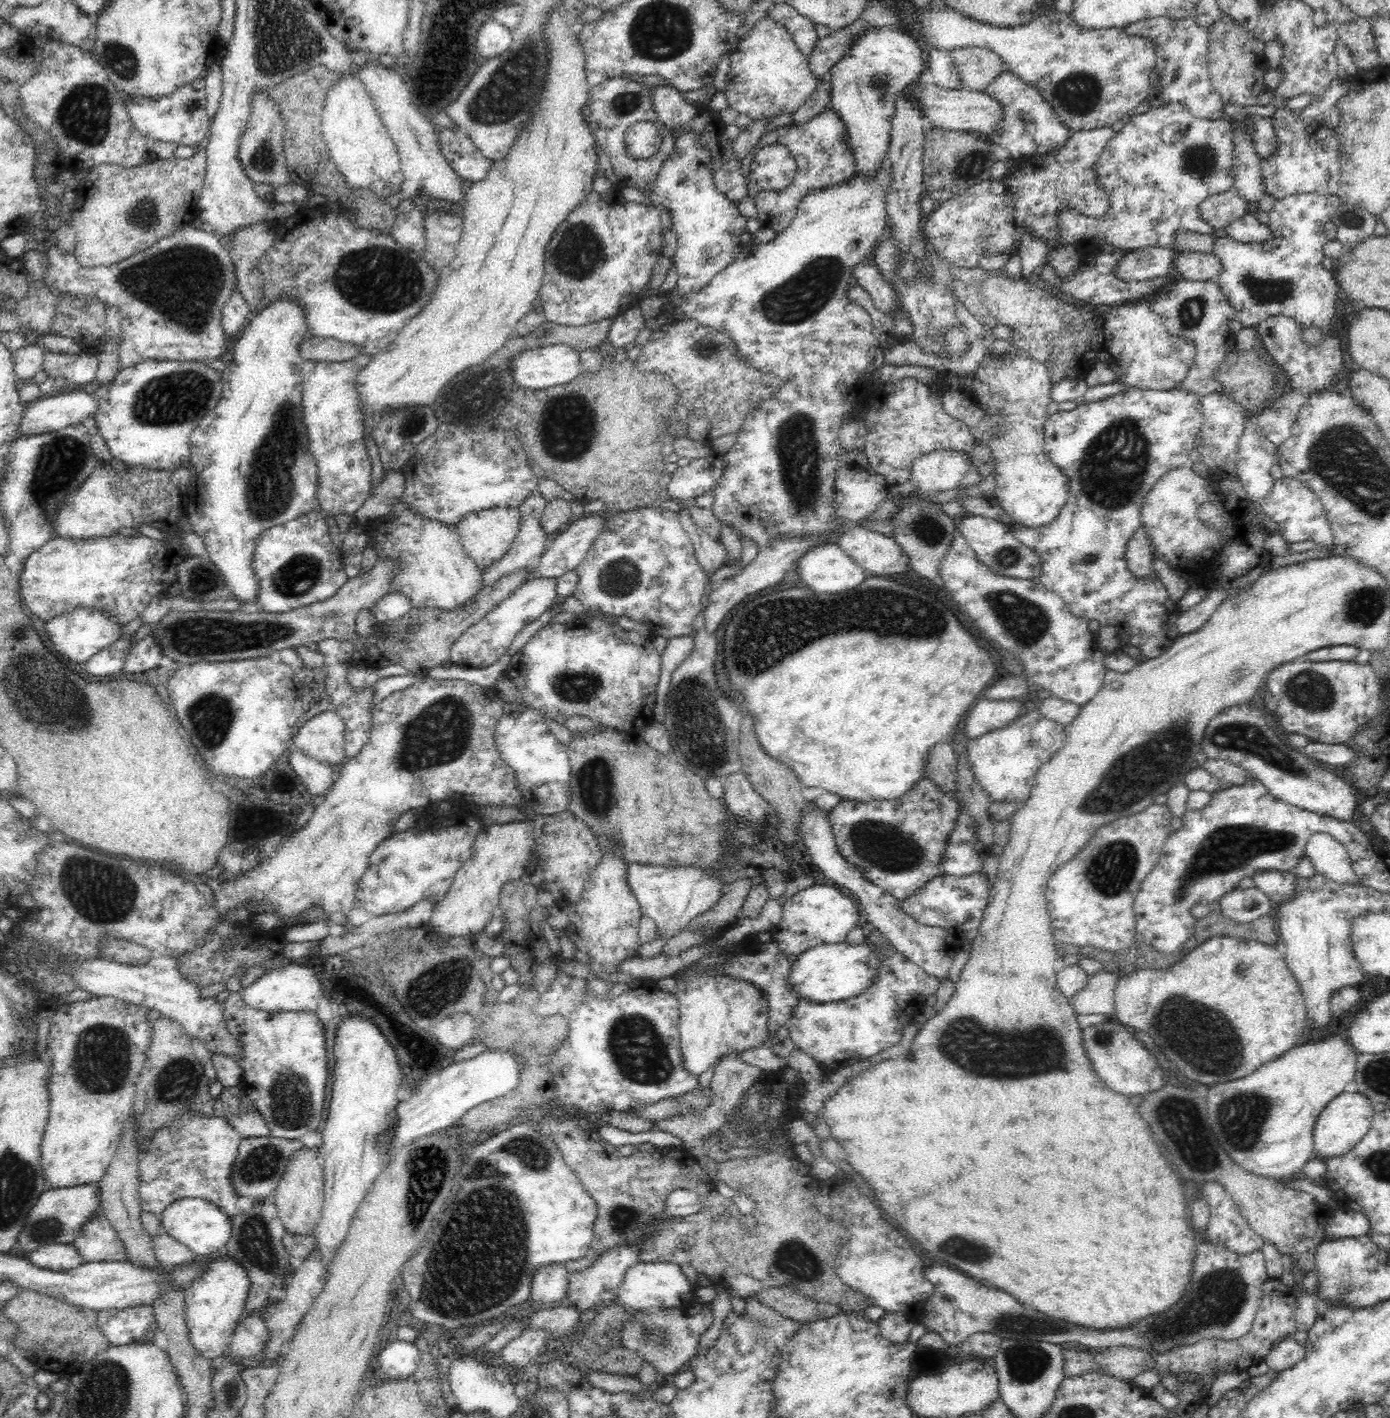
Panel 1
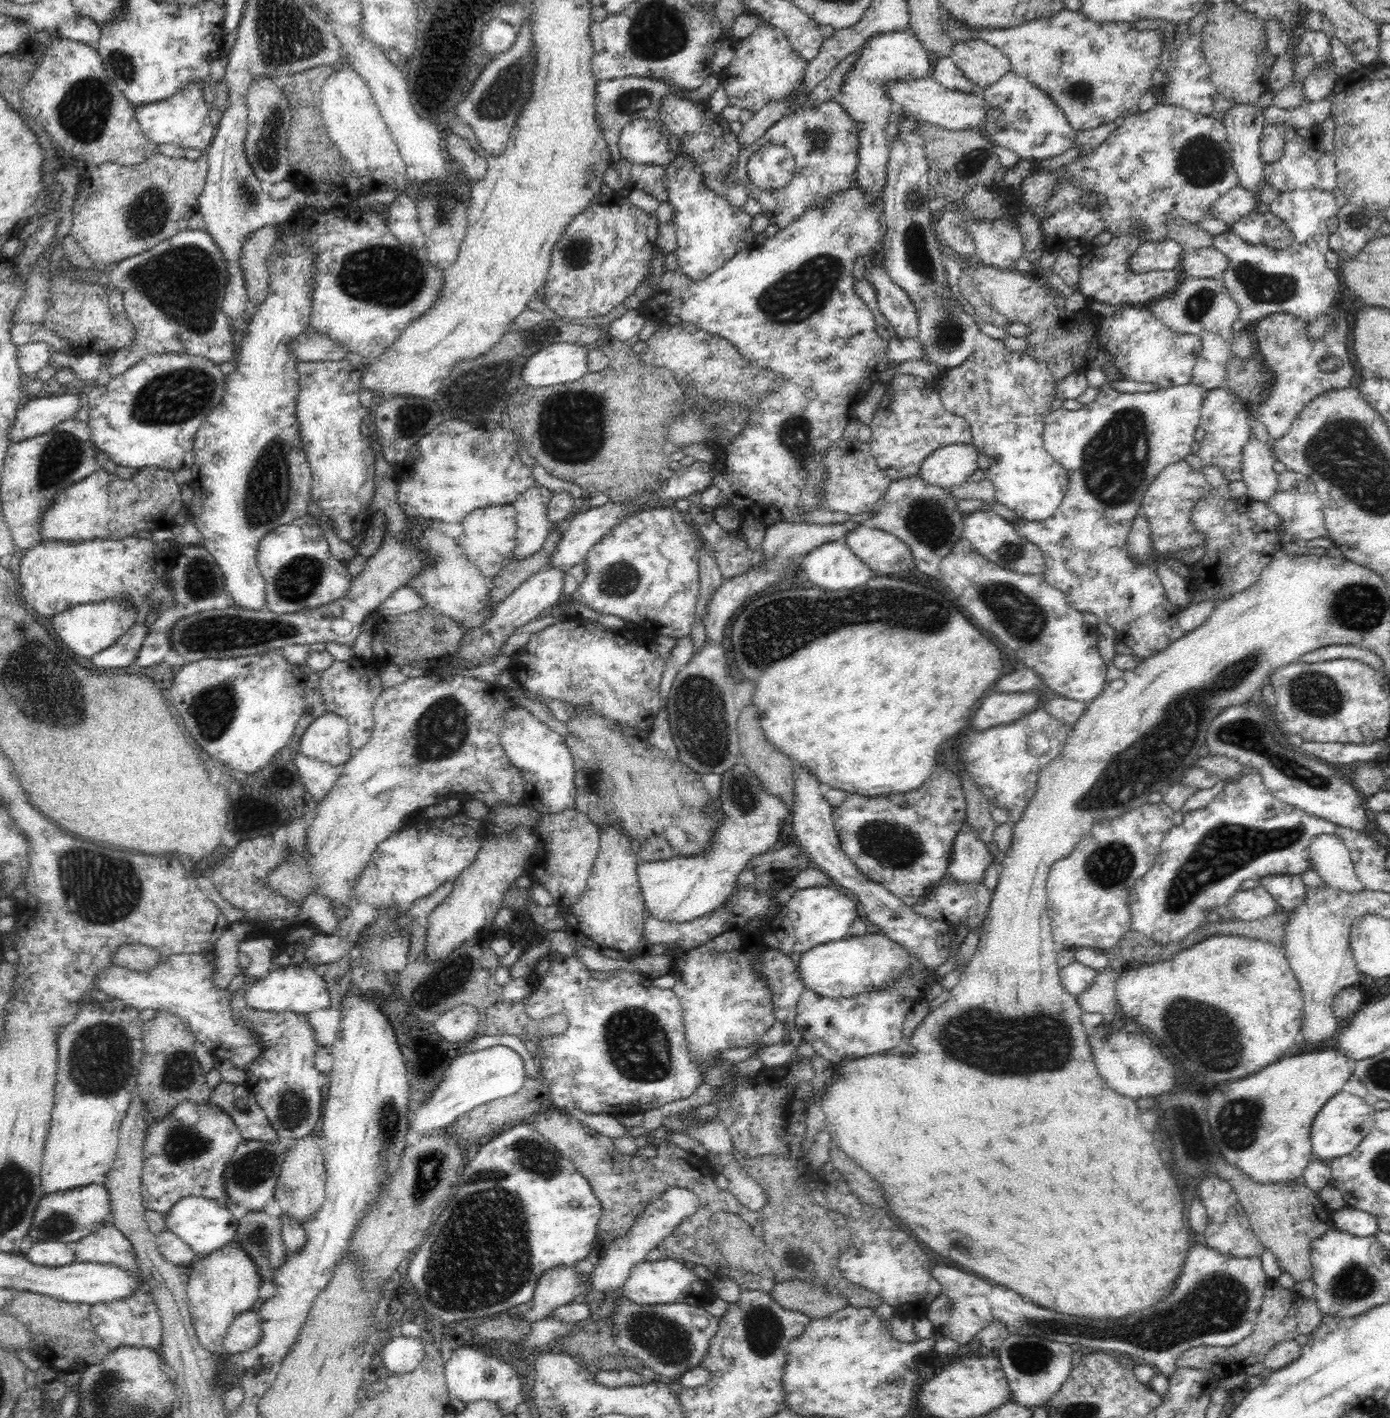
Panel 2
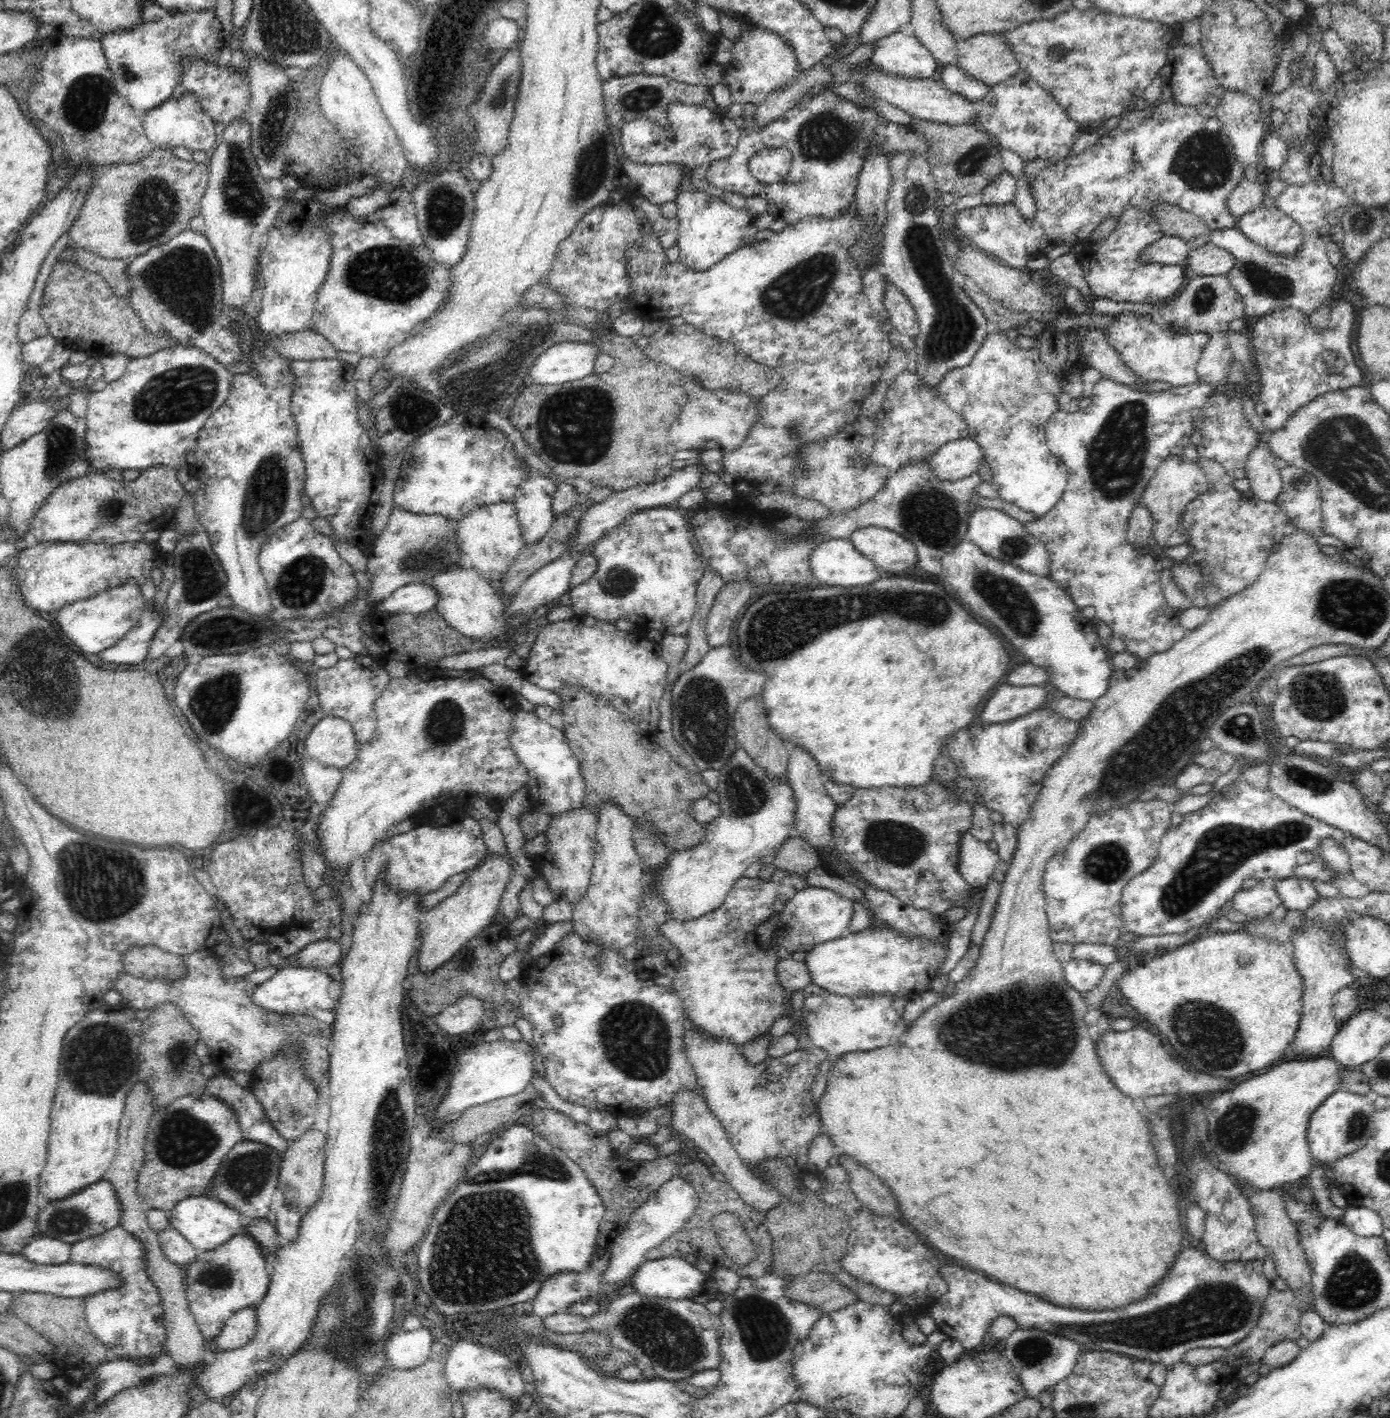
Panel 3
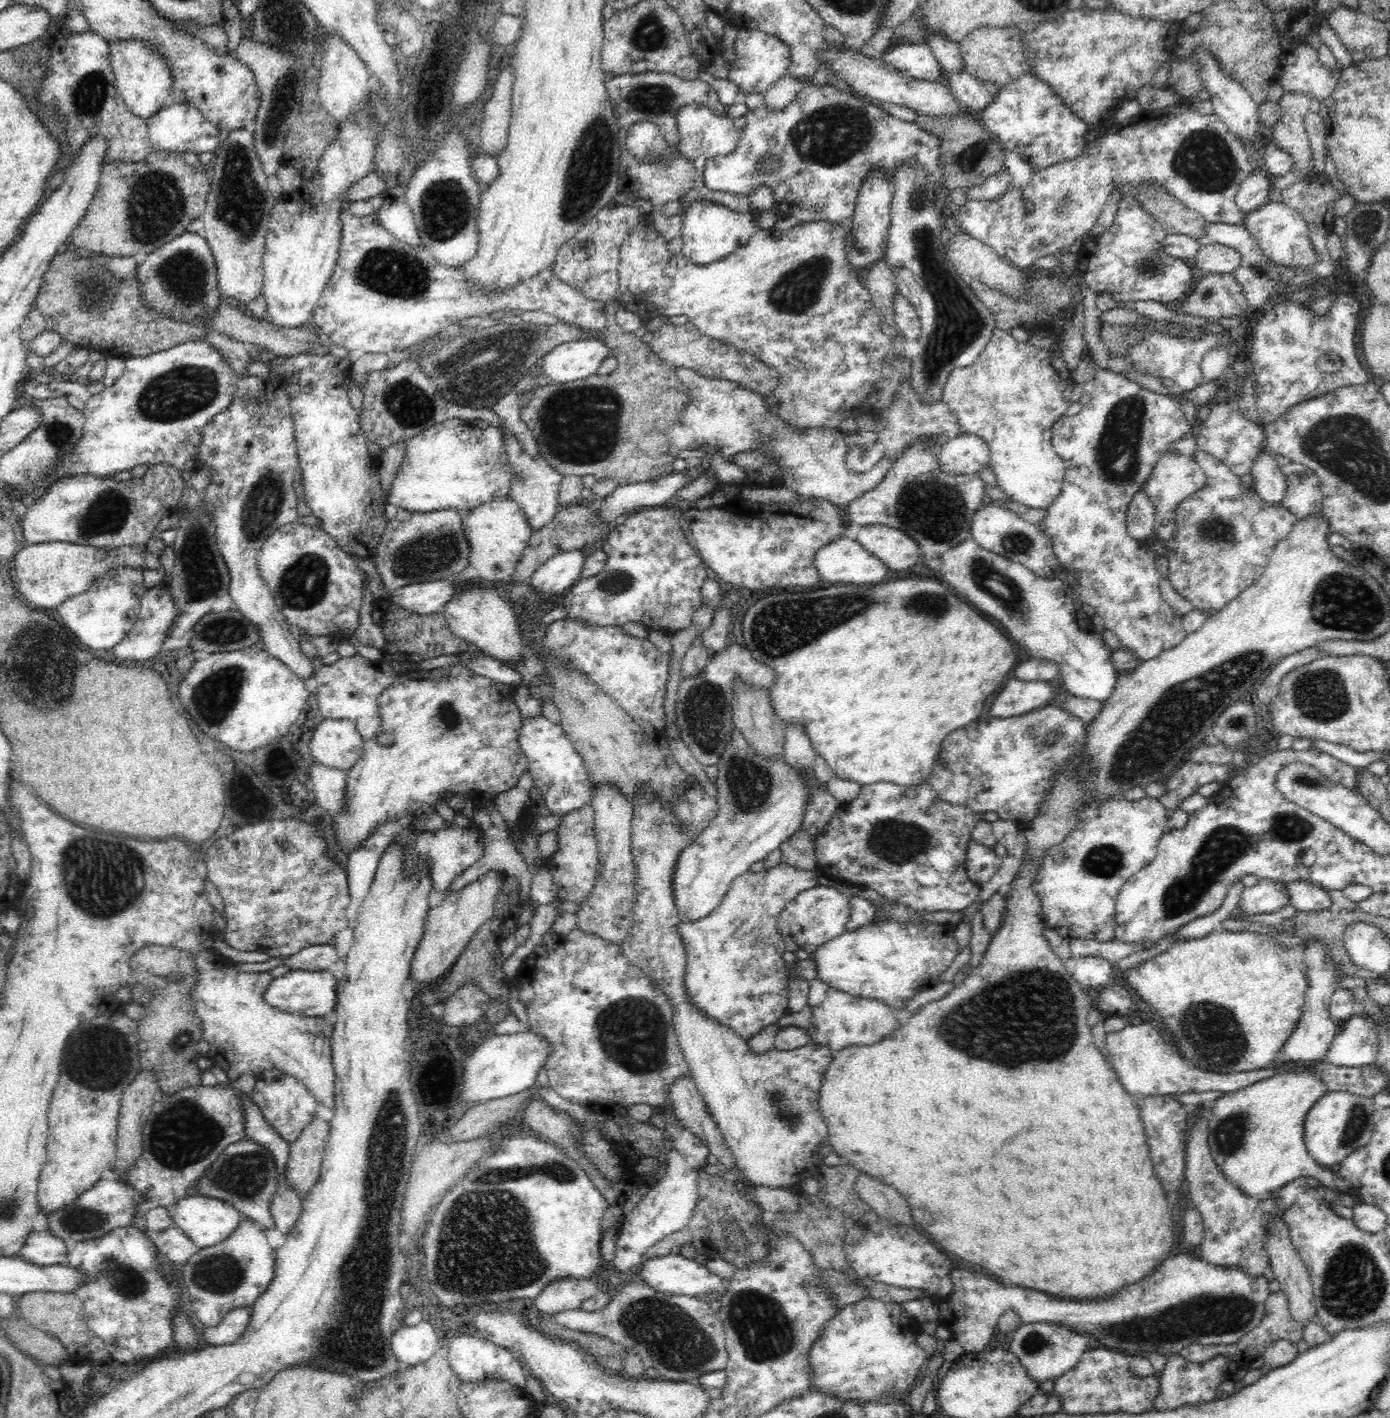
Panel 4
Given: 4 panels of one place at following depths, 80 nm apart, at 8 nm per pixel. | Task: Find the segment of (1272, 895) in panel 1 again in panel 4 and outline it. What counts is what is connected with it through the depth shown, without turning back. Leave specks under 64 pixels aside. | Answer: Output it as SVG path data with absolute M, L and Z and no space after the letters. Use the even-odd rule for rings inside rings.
M1294 881L1285 883L1286 894L1290 906L1298 911L1330 910L1332 901L1326 889L1308 881Z

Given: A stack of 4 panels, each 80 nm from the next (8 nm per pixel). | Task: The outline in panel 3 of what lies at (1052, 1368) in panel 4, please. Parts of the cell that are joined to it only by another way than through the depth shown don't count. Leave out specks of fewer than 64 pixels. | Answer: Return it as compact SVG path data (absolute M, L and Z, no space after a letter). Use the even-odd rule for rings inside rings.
M1018 1327L1006 1340L1003 1355L1009 1360L1014 1372L1017 1372L1025 1397L1036 1400L1041 1392L1053 1390L1060 1380L1064 1380L1073 1371L1082 1349L1084 1346L1072 1340L1054 1336L1038 1328Z

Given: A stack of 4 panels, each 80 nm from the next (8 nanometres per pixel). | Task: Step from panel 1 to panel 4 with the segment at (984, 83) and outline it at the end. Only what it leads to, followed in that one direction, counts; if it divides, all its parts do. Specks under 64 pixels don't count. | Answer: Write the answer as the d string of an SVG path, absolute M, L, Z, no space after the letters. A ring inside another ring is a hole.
M1017 25L1002 26L1002 28L982 26L982 28L972 30L958 43L963 60L963 70L997 87L1015 81L1024 73L1030 73L1033 66L1029 64L1029 58L1023 54L1021 49L1021 32L1022 30Z

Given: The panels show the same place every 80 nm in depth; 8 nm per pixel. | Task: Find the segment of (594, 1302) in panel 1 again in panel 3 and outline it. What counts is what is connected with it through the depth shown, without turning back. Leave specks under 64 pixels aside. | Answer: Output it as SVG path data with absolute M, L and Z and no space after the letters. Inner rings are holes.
M674 1176L666 1180L656 1192L648 1196L624 1224L621 1232L609 1240L609 1263L602 1273L602 1281L616 1284L634 1275L634 1271L648 1258L649 1250L660 1246L666 1238L676 1234L698 1208L699 1199L685 1176Z

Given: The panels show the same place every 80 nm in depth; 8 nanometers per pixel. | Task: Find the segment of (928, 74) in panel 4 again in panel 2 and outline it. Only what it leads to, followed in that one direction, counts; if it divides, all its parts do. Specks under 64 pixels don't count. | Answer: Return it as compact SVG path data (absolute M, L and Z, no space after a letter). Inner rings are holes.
M908 29L883 32L870 37L870 40L867 40L866 44L857 50L857 53L858 60L855 60L851 69L845 74L842 86L839 88L837 101L858 125L857 185L866 192L870 201L874 199L880 201L883 188L887 183L887 162L891 145L886 132L891 128L889 118L895 110L884 86L888 80L906 82L906 80L928 77L932 62L928 58L928 52L924 45Z

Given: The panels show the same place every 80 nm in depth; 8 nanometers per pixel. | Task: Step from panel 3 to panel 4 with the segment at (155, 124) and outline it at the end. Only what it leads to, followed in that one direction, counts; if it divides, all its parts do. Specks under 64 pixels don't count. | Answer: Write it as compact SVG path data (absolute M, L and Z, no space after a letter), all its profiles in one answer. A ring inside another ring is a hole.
M169 101L151 116L148 121L148 135L154 150L183 153L192 152L197 155L202 152L215 152L220 145L219 130L214 124L190 103Z

